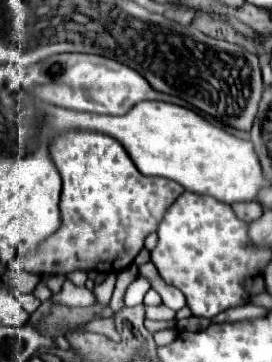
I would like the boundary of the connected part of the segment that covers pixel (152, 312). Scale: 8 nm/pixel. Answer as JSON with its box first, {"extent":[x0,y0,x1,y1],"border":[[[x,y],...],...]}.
{"extent":[146,304,176,322],"border":[[[160,304],[160,306],[148,306],[146,308],[146,318],[150,318],[150,320],[166,320],[168,322],[168,320],[176,318],[176,312],[170,310],[164,304]]]}

